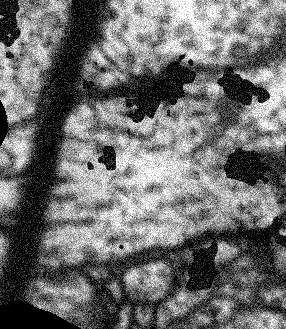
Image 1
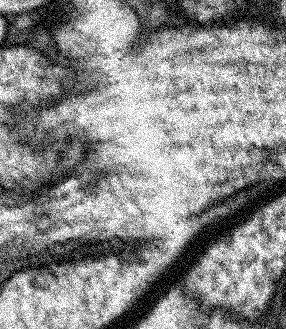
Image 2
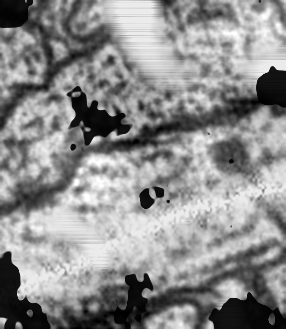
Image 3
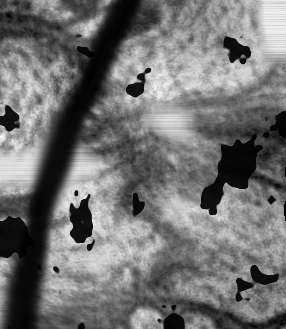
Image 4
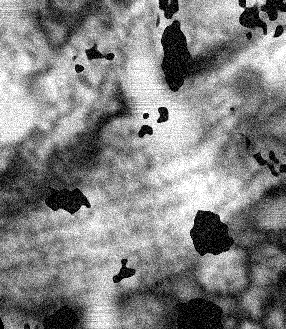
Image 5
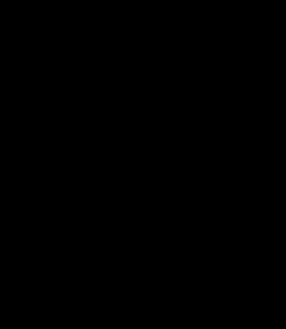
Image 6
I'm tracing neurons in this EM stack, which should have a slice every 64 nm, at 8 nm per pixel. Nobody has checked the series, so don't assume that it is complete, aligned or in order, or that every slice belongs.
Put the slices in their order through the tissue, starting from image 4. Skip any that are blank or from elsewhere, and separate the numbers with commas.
4, 2, 5, 3, 1

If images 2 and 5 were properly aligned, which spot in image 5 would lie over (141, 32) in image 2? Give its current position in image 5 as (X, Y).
(190, 267)

